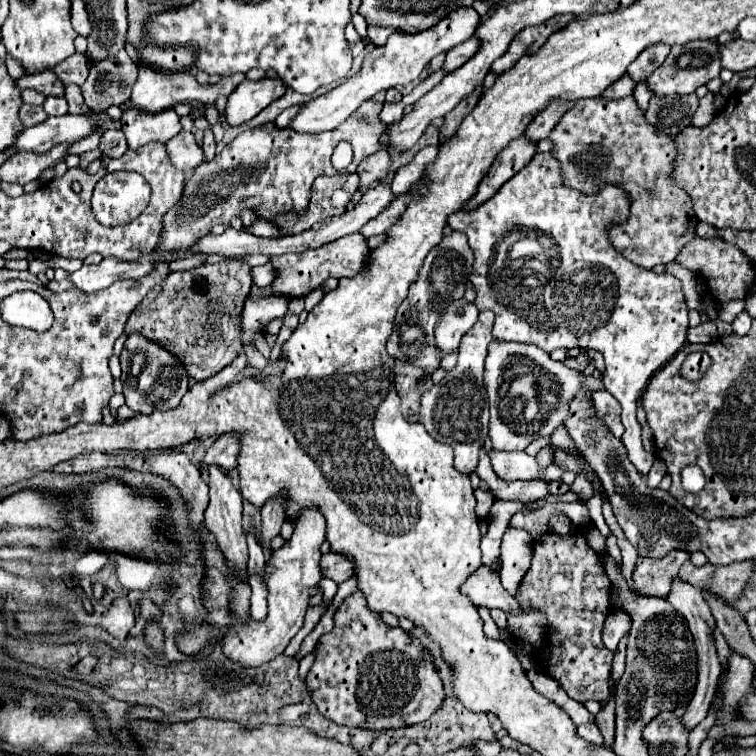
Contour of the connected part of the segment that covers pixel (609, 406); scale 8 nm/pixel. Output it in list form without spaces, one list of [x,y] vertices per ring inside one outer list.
[[[594,391],[592,401],[596,405],[598,417],[604,419],[604,423],[610,427],[614,437],[620,437],[624,433],[622,421],[620,421],[620,407],[618,401],[608,393],[608,391]]]

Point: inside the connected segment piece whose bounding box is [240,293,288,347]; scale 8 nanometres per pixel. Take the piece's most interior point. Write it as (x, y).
(257, 312)

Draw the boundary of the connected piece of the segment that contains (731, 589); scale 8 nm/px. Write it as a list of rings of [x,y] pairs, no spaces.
[[[686,561],[680,569],[682,581],[700,591],[708,591],[724,601],[736,601],[740,591],[750,583],[750,577],[752,561],[736,561],[726,567],[718,567],[712,563],[694,567],[690,561]]]

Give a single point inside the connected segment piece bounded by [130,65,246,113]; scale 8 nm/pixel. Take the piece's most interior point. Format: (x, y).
(155, 90)

